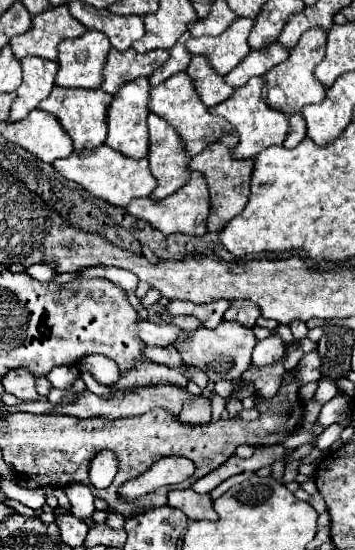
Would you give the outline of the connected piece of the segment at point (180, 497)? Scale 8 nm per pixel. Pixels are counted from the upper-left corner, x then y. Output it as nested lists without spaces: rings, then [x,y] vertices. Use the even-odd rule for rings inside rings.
[[[192,489],[184,491],[168,491],[168,505],[184,511],[184,515],[192,521],[206,519],[206,521],[216,521],[218,515],[212,509],[212,499],[208,495],[198,495]]]

